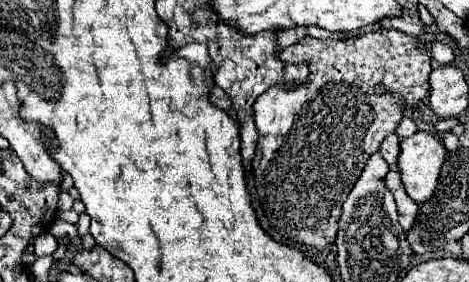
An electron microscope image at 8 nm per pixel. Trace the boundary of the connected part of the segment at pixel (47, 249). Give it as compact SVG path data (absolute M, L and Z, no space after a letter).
M43 233L39 237L35 237L35 257L43 257L43 255L51 255L57 249L57 239L51 233Z

